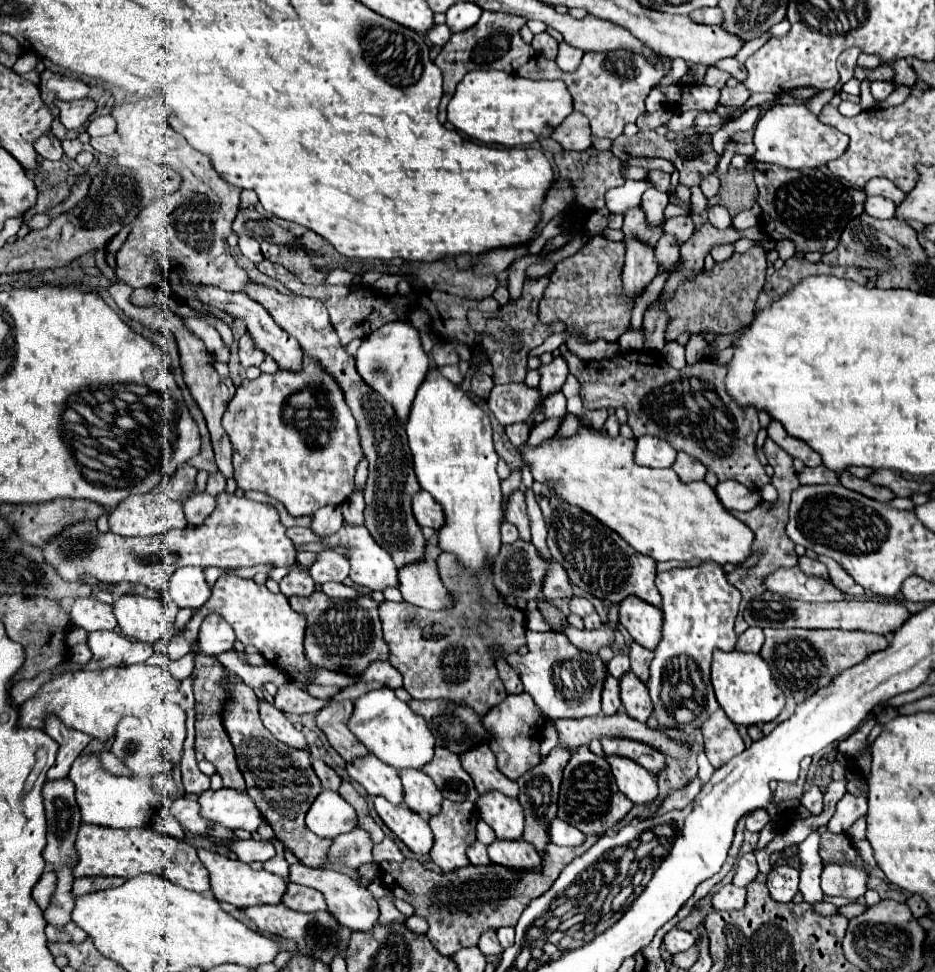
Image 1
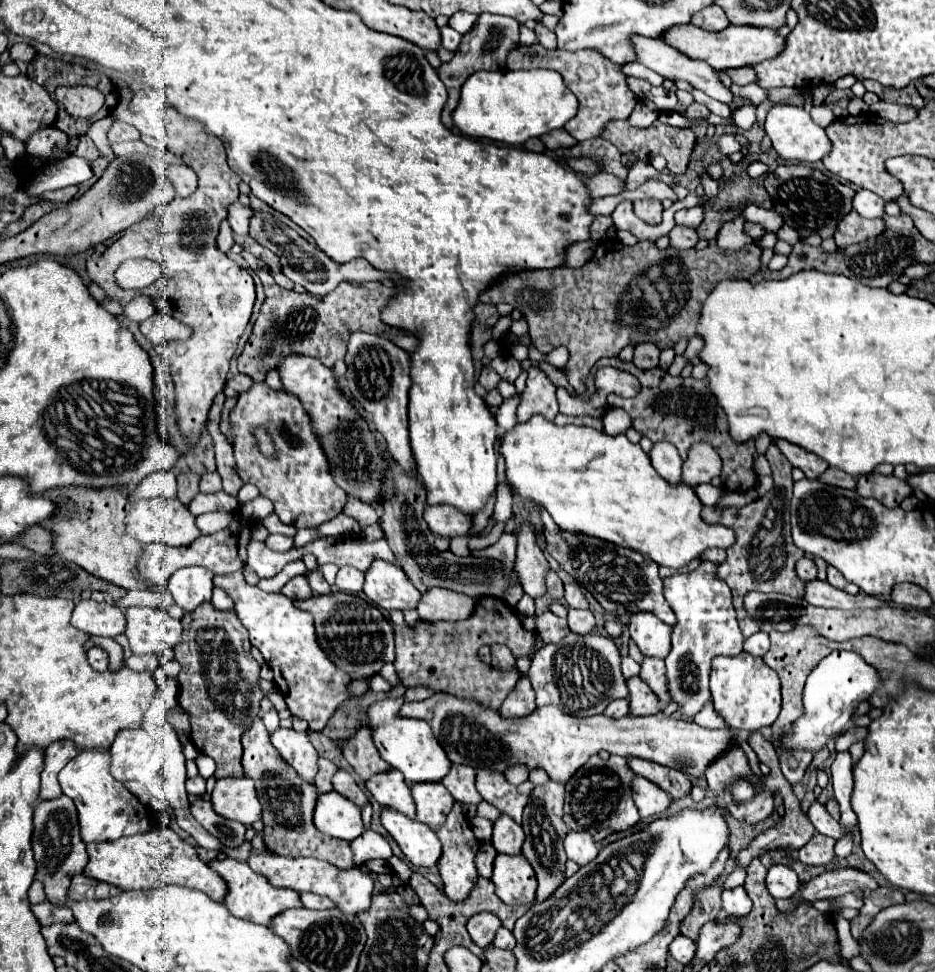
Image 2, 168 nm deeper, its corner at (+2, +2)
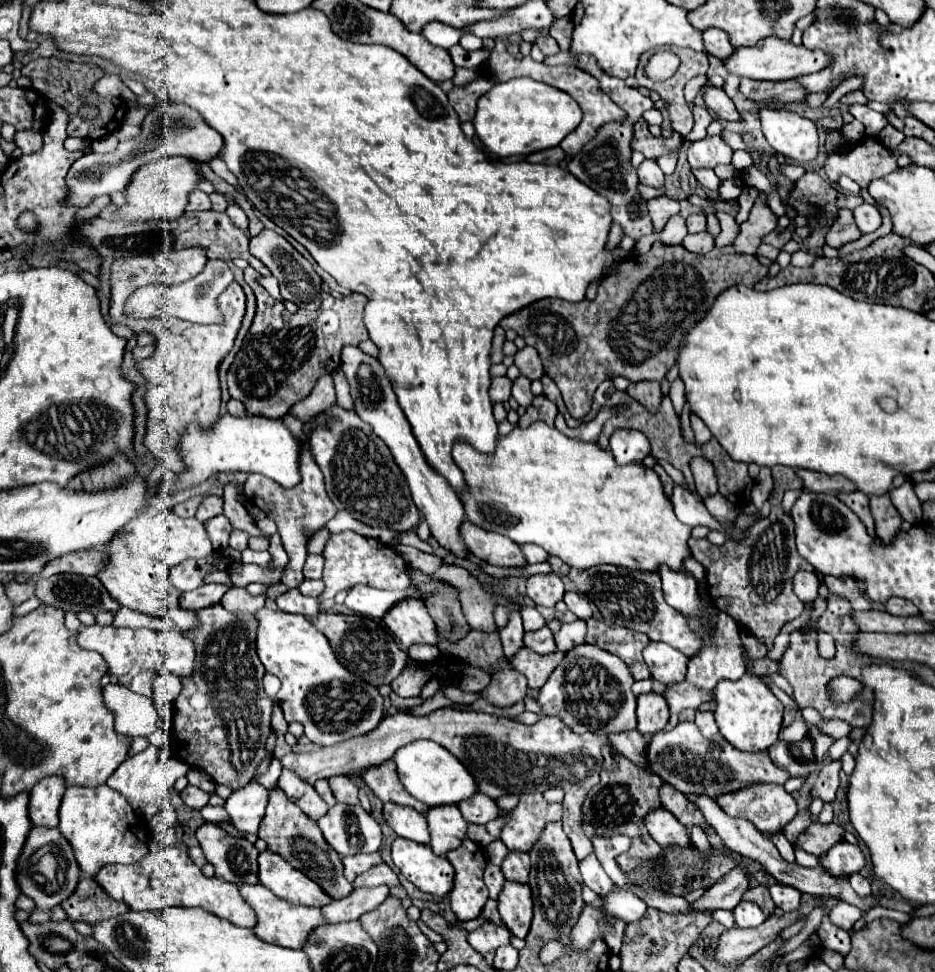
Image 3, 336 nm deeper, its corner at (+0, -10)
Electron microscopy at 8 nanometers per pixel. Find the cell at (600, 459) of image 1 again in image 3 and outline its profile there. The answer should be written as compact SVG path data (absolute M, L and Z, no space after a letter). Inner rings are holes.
M542 421L532 423L528 429L516 427L510 435L498 437L494 455L482 455L468 443L456 443L452 455L466 475L468 487L466 495L462 495L462 503L470 523L506 535L516 543L536 543L544 547L548 555L560 557L570 567L586 569L614 563L654 573L660 571L660 565L682 571L684 561L692 557L688 547L692 527L686 527L676 519L672 501L664 493L664 485L656 471L644 467L640 461L616 465L608 449L602 449L596 443L570 439Z

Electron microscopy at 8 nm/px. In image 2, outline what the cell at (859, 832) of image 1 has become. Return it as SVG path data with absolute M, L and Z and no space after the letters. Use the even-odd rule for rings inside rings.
M850 835L842 837L842 839L836 843L834 851L836 851L836 859L846 859L846 857L850 855L850 851L852 851L852 837L850 837Z

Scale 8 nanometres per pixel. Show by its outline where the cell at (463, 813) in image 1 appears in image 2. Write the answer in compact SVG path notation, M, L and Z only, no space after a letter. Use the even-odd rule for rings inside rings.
M460 803L454 805L446 823L436 829L436 835L442 841L442 857L438 861L438 871L440 871L442 881L444 881L444 893L452 901L464 901L468 897L468 893L472 891L472 887L476 885L476 881L478 881L478 871L476 871L476 865L474 865L474 857L476 857L476 851L480 849L480 841L472 833L470 823L462 813Z

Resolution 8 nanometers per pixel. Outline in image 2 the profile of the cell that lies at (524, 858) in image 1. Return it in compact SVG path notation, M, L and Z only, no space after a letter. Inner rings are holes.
M496 855L492 883L496 885L496 895L508 905L530 907L534 903L536 877L524 855Z

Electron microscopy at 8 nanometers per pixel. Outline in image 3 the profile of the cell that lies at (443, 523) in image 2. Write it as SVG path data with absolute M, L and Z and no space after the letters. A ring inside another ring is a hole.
M464 521L460 525L460 537L464 539L470 553L476 555L480 561L486 561L498 567L526 565L526 559L520 547L512 539L506 539L504 535L484 531L482 527L476 527L474 523Z

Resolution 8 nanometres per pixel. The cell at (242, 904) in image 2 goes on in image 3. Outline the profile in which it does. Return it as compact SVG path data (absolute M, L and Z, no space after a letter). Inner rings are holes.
M242 883L240 887L240 895L242 899L254 909L256 913L256 925L252 927L254 935L264 939L266 943L274 943L274 945L282 945L282 947L290 947L290 949L300 949L302 943L306 941L308 933L312 929L316 929L318 925L324 925L324 919L320 915L318 907L306 907L306 905L290 905L282 899L278 899L270 889L262 887L262 885L250 885L250 883Z

